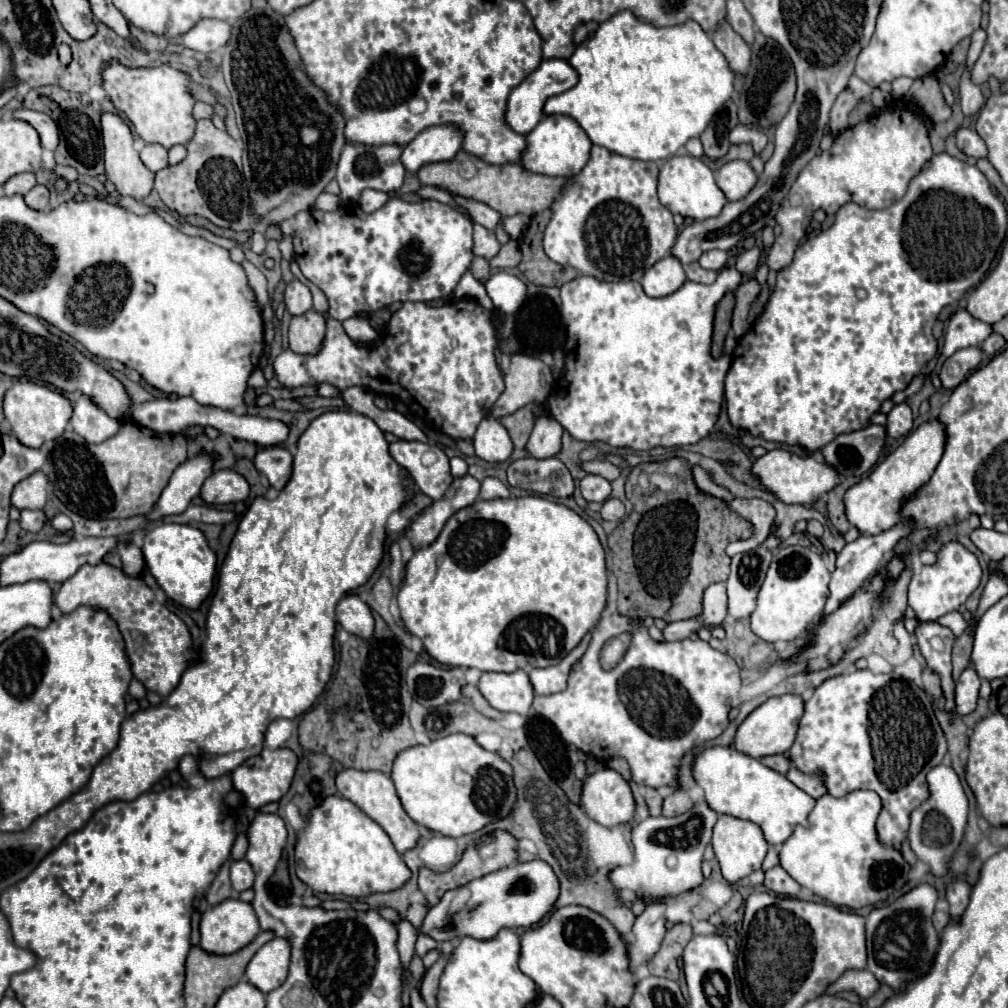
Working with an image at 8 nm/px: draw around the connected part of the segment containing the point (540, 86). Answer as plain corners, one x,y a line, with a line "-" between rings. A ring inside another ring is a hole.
552,58
552,60
544,60
540,64
538,70
534,70
522,84
518,84
512,92
510,92
510,98
508,98
508,106
506,106
506,124
518,132
518,134
528,134
536,128
536,124
540,122
542,118
542,108
544,108
544,102
550,98
550,96
556,96
568,88
572,88
576,84
578,76
574,72
574,68
566,62
566,60
558,60
558,58

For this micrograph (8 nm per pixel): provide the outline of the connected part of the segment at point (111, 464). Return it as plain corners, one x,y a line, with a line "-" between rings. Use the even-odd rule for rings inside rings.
122,420
120,432
108,438
102,444
88,444
74,430
66,430
60,438
50,444
50,456
46,466
42,468
54,488
54,494
68,510
84,516
84,518
130,518
144,516
156,508
158,496
168,486
168,480
178,464
186,460
186,438
182,434
156,434
148,432
148,428
140,428
134,420

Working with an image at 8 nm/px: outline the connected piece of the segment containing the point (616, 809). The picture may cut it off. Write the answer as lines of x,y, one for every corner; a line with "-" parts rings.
602,768
584,778
580,808
594,822
612,828
632,820
634,796
628,782
616,770

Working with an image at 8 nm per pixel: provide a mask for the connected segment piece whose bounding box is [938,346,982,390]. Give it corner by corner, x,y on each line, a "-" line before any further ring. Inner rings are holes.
978,346
972,348
960,348
950,358
944,360
940,370
940,382
944,388
956,388
972,370
980,366
982,350

